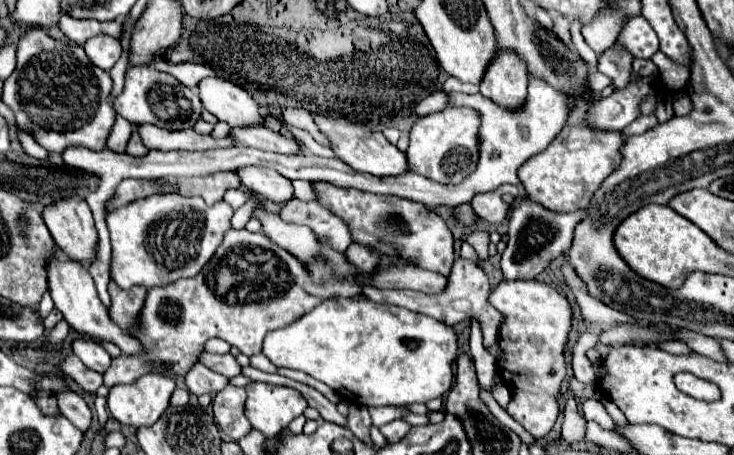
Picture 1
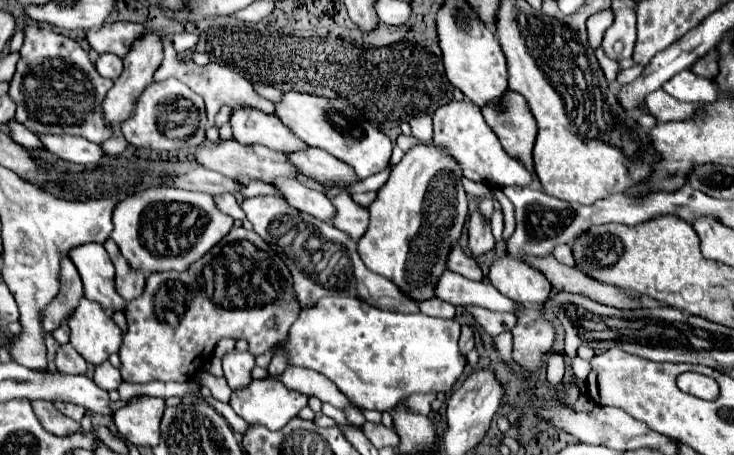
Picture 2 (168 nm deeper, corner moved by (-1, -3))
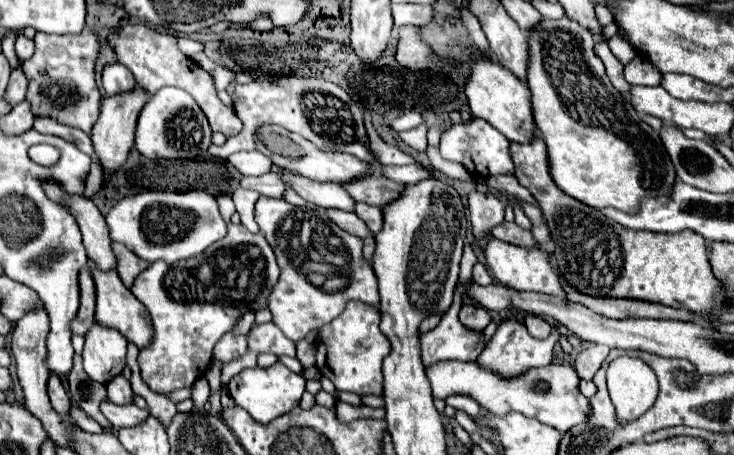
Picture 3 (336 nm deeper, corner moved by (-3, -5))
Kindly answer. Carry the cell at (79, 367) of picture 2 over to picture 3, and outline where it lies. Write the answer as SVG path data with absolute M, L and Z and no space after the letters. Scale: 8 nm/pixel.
M74 356L74 366L70 370L68 376L70 382L70 396L74 400L74 404L78 404L86 414L90 414L94 420L98 420L104 428L110 428L110 422L100 414L98 404L106 398L106 388L94 380L90 380L90 376L86 376L84 368L82 368L82 356Z

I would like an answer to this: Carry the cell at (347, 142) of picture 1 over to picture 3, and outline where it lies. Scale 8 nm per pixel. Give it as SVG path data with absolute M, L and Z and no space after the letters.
M288 76L284 80L254 80L250 84L236 86L236 96L238 96L238 100L234 100L234 108L236 108L236 114L240 114L240 118L244 120L244 128L242 128L242 132L238 136L230 136L224 146L210 146L208 148L210 156L228 158L230 154L240 152L240 150L252 150L254 148L254 130L258 126L262 126L262 124L278 124L278 126L284 126L286 130L298 132L300 136L304 136L312 144L316 144L318 148L330 148L334 152L346 152L346 154L356 156L358 160L366 160L370 164L378 164L378 156L372 150L368 150L368 146L366 146L368 136L366 136L364 116L362 116L362 110L360 110L358 102L354 98L344 98L344 96L350 96L350 94L344 88L340 88L338 84L326 82L322 78Z

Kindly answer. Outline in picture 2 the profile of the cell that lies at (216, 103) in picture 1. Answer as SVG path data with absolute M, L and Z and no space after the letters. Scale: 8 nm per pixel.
M254 108L234 110L230 124L240 144L262 144L282 154L308 148L308 144L294 136L274 114L264 114Z

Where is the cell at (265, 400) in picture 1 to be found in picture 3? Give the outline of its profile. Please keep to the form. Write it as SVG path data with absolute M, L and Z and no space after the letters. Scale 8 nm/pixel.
M276 362L268 370L262 370L258 366L252 370L242 370L238 376L234 376L230 380L228 394L234 398L234 402L240 408L250 412L250 416L256 422L266 424L266 422L270 422L270 420L274 420L274 418L278 418L298 406L298 402L304 394L304 384L306 384L306 380L302 378L302 374L294 374L292 370L288 370L286 366Z

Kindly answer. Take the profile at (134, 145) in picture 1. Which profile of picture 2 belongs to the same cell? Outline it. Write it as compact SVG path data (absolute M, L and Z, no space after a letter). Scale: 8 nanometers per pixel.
M112 136L110 140L106 140L106 142L102 142L102 144L100 144L100 148L104 148L102 152L104 152L104 154L108 154L108 156L120 154L126 146L128 146L128 142L124 142L124 138L120 138L120 136Z

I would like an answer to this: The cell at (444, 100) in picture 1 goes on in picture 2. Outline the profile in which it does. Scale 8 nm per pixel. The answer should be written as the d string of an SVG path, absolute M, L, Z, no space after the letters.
M416 116L410 120L410 128L412 128L412 136L428 142L432 140L432 118L430 116Z

